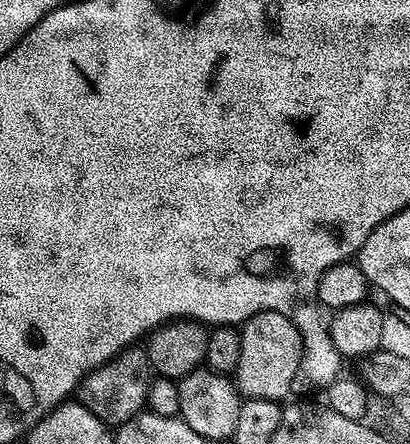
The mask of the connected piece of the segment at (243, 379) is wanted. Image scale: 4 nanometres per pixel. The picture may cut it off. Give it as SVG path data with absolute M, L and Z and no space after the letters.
M254 313L241 325L240 358L233 372L234 384L244 398L282 402L295 377L297 381L300 376L299 364L302 358L303 340L292 321L280 313Z

